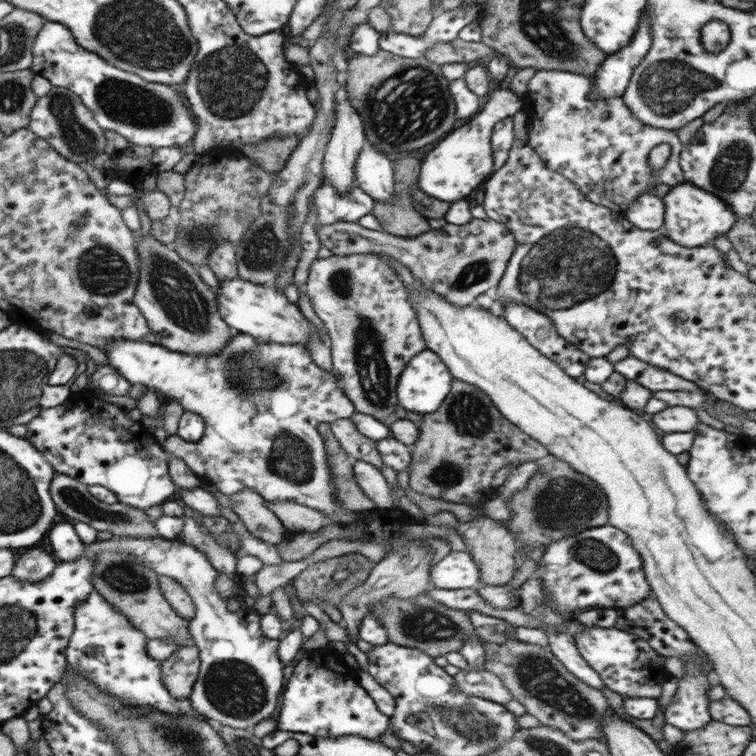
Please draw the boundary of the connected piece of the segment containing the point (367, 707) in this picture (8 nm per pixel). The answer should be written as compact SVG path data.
M324 650L308 651L307 658L298 659L288 684L282 691L277 729L294 734L306 733L317 738L362 736L379 742L381 734L389 730L389 717L378 710L374 699L354 676L353 670L341 660L333 658L330 653L324 658Z

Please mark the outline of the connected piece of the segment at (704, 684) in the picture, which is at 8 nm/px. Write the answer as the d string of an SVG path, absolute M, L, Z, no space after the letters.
M686 654L684 660L686 676L678 679L676 693L665 710L665 722L683 730L704 728L712 719L708 710L708 689L715 679L708 673L705 664L711 664L708 656Z

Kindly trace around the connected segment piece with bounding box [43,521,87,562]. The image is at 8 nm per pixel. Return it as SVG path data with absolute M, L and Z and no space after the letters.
M66 522L62 524L56 524L52 528L52 532L48 532L48 536L43 544L52 546L52 552L58 556L59 562L72 562L72 560L78 560L80 556L86 556L84 552L84 543L77 536L73 525Z

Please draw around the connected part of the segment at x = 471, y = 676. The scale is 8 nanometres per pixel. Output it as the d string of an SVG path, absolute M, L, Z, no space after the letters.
M466 668L453 677L458 690L468 696L483 697L502 705L514 699L502 680L484 668Z

